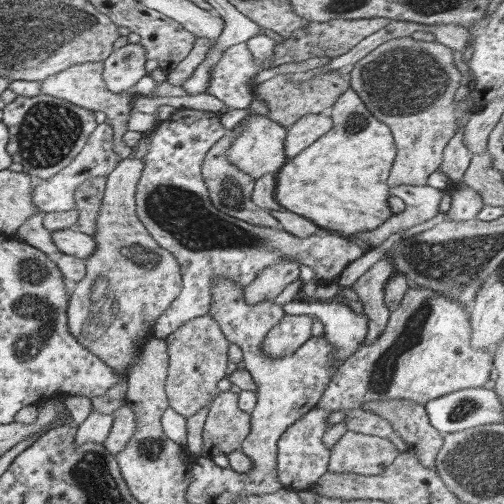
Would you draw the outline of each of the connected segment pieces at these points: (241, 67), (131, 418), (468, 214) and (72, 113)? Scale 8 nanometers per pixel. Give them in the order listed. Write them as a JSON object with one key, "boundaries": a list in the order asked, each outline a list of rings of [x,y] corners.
{"boundaries":[[[[246,42],[229,46],[210,71],[206,93],[222,100],[228,111],[248,109],[254,94],[254,78],[259,72]]],[[[125,404],[113,412],[114,424],[103,446],[114,456],[126,449],[136,432],[136,411],[130,404]]],[[[462,181],[456,182],[452,187],[451,207],[446,215],[454,221],[477,219],[478,212],[485,205],[482,197]]],[[[40,93],[26,98],[18,95],[2,109],[2,122],[7,126],[7,152],[13,162],[22,164],[23,172],[40,180],[51,180],[82,150],[90,134],[95,131],[94,111],[64,99]]]]}

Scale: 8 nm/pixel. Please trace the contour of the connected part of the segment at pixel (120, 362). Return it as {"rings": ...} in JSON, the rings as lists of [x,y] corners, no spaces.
{"rings":[[[154,114],[155,121],[151,128],[142,133],[139,143],[132,147],[131,153],[116,165],[107,176],[101,207],[99,208],[96,232],[92,235],[96,241],[96,250],[85,259],[86,274],[77,282],[76,289],[69,296],[67,321],[69,333],[90,352],[95,354],[104,364],[112,369],[128,374],[141,355],[141,348],[154,338],[153,324],[168,308],[183,289],[183,280],[178,261],[166,249],[162,248],[148,229],[142,225],[136,213],[135,192],[140,180],[144,161],[143,156],[149,149],[149,138],[152,129],[162,120]]]}

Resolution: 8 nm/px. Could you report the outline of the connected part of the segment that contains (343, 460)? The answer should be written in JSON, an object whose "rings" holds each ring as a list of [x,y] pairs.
{"rings":[[[348,431],[331,448],[328,472],[374,476],[385,472],[399,454],[387,439]]]}

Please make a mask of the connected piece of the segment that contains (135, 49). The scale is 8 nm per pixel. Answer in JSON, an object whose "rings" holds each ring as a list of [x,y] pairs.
{"rings":[[[128,43],[114,49],[103,61],[106,87],[116,94],[132,90],[138,81],[148,75],[144,69],[146,61],[145,48],[140,43]]]}

